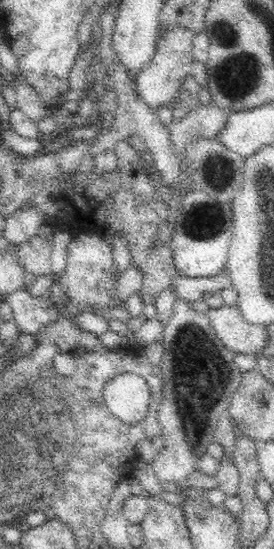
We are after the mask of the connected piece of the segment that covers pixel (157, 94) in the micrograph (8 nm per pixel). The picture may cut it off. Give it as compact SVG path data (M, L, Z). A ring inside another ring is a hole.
M185 28L169 30L157 40L156 50L151 61L139 69L135 79L135 91L151 110L157 111L160 107L171 103L177 97L185 78L190 75L191 65L194 61L192 56L193 38L191 32Z

